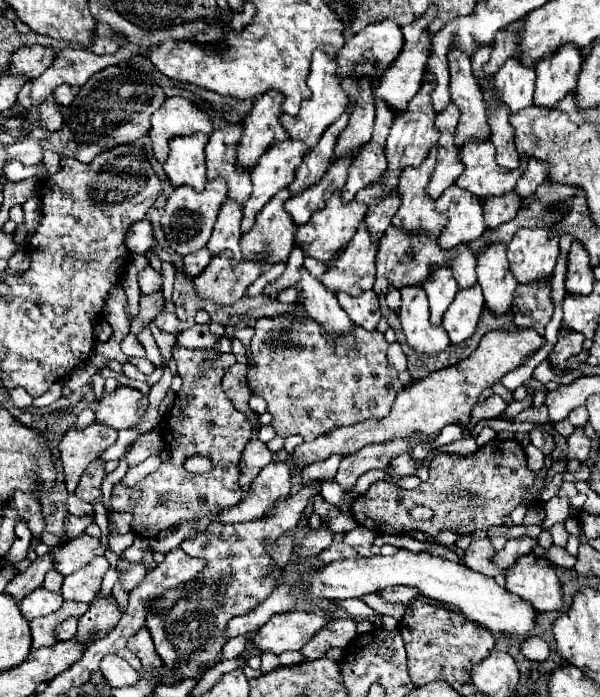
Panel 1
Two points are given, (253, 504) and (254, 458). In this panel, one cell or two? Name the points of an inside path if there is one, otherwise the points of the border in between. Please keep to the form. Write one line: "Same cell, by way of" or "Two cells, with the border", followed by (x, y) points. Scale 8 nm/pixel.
Two cells, with the border (244, 497), (248, 495), (248, 491), (250, 491), (250, 487), (254, 479), (260, 474), (260, 471), (266, 465), (273, 462)

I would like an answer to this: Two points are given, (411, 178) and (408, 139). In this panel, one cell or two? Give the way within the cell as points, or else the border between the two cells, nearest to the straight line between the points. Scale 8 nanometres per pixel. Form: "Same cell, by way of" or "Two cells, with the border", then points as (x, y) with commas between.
Two cells, with the border (396, 190), (402, 171), (408, 167), (418, 168), (426, 160), (430, 149), (437, 146)

